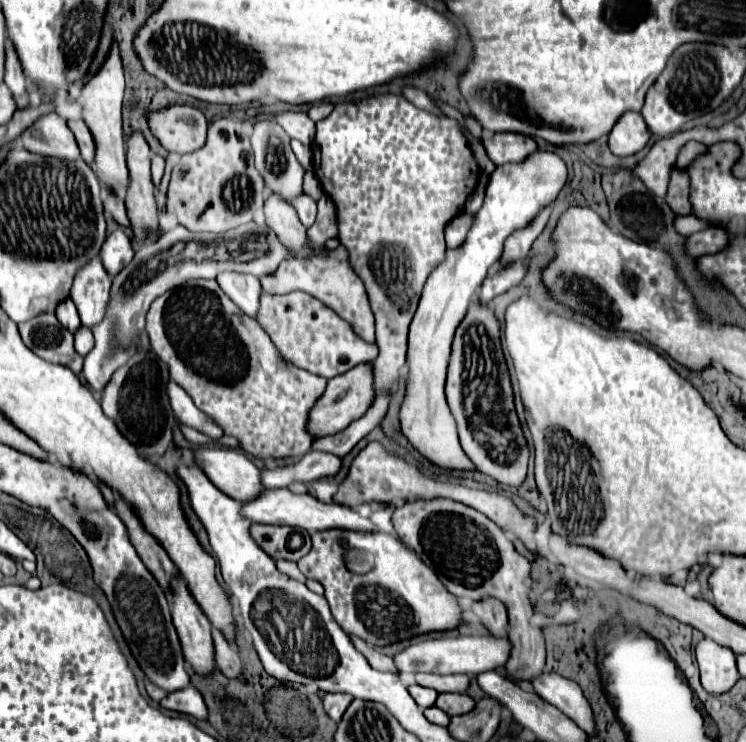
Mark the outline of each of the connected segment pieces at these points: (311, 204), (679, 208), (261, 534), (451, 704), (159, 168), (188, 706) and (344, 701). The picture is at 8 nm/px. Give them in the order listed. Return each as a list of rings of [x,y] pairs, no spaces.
[[[300,195],[300,199],[296,199],[296,203],[292,203],[292,205],[298,211],[298,217],[306,227],[310,227],[315,222],[317,215],[316,201],[310,195]]]
[[[674,169],[670,175],[670,187],[666,195],[666,203],[678,213],[678,215],[692,215],[690,205],[690,177],[686,169]]]
[[[252,523],[250,527],[252,539],[274,559],[292,559],[298,561],[300,557],[294,557],[296,553],[290,549],[290,535],[296,531],[288,525],[262,525]]]
[[[442,693],[438,695],[436,699],[436,705],[448,713],[450,717],[454,715],[464,715],[464,713],[470,713],[476,705],[476,701],[464,693]]]
[[[154,155],[152,157],[152,179],[154,179],[156,187],[160,187],[162,175],[164,175],[164,159],[160,155]]]
[[[186,687],[174,693],[168,693],[162,701],[162,707],[172,709],[172,711],[180,711],[186,715],[194,715],[198,719],[204,719],[206,715],[206,707],[204,707],[204,699],[200,695],[200,691],[196,691],[194,687]]]
[[[326,693],[324,695],[324,709],[334,723],[340,723],[350,703],[352,703],[352,695],[346,695],[346,693]]]

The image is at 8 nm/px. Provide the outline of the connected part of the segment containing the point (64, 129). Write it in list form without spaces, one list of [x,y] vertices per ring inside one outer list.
[[[56,113],[42,115],[20,135],[20,143],[26,151],[44,157],[58,157],[68,161],[76,161],[80,157],[76,137],[68,129],[68,123]]]

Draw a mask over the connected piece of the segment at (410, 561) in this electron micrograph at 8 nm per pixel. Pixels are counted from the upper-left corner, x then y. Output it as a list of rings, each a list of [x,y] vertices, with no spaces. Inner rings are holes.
[[[326,529],[312,533],[312,549],[298,561],[298,567],[308,579],[324,585],[324,597],[338,625],[348,633],[368,639],[374,647],[428,631],[454,629],[462,621],[462,609],[456,597],[442,587],[438,575],[428,569],[412,549],[382,531]],[[350,549],[362,549],[374,555],[374,567],[366,575],[352,573],[346,567],[344,555]]]

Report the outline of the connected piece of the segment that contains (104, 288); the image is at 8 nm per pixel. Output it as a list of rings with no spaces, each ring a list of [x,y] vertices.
[[[100,257],[92,259],[92,263],[82,267],[80,275],[76,275],[70,297],[76,303],[84,327],[92,329],[104,319],[106,307],[110,303],[110,287],[112,279],[106,273]]]

